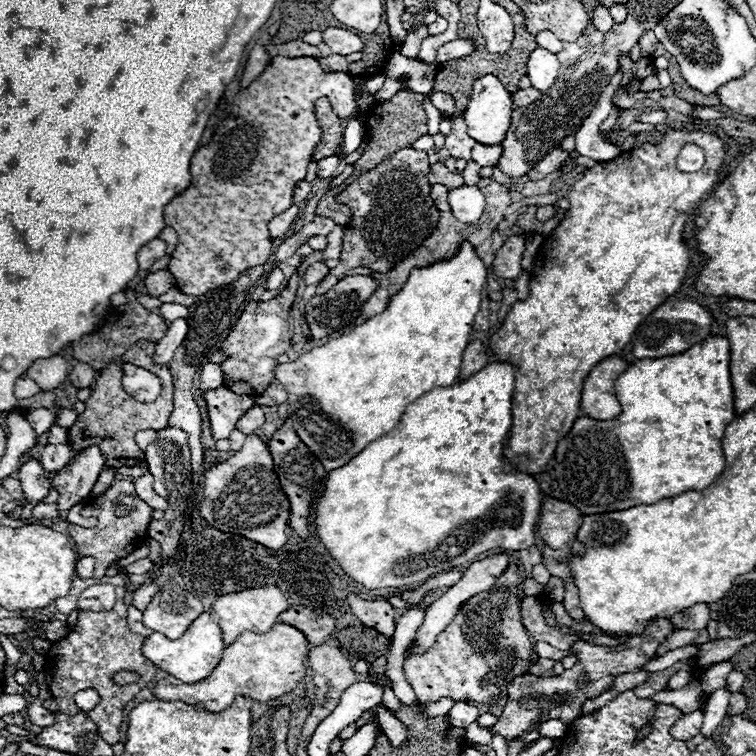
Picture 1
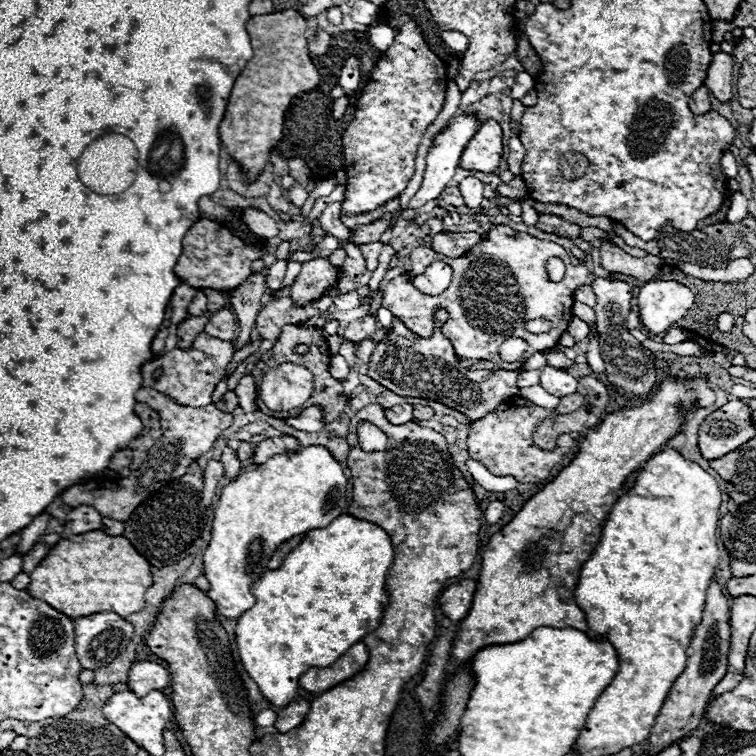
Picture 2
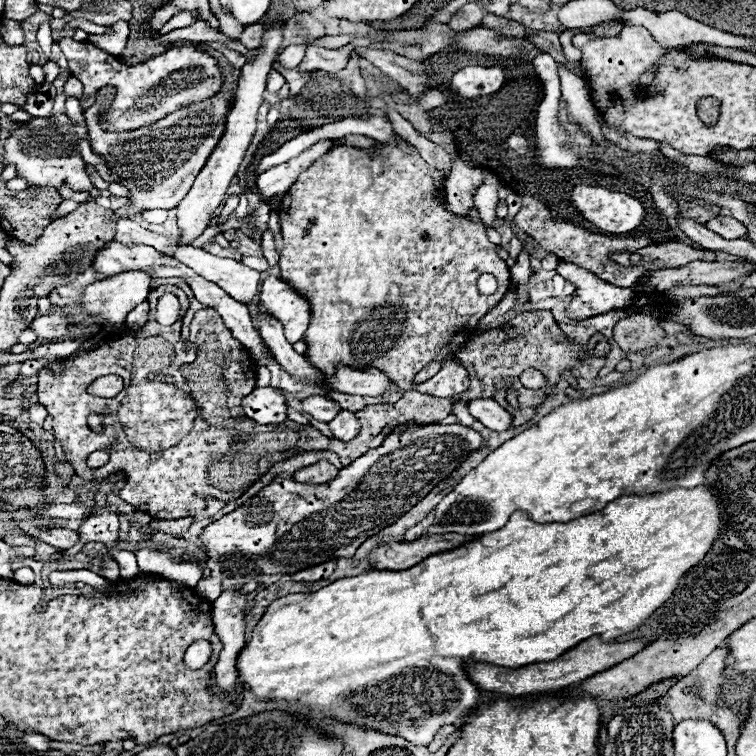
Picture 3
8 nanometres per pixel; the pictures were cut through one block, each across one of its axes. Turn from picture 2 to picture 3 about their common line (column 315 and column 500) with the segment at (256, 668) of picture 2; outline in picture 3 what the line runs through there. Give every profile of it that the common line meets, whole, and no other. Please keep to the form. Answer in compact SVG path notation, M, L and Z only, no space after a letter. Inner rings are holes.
M702 484L696 488L676 488L664 494L652 494L648 498L640 496L624 496L616 498L616 502L610 502L604 510L596 514L588 514L584 518L576 518L568 524L562 522L548 522L548 524L536 524L530 518L524 518L524 514L512 514L504 530L496 530L492 534L482 534L468 546L448 550L444 554L432 554L432 558L426 558L424 562L408 568L408 570L368 570L358 576L338 578L336 582L316 590L316 592L298 592L288 594L278 600L274 600L260 622L252 630L250 642L242 648L236 660L238 668L238 680L250 688L256 700L284 700L292 708L292 712L298 718L306 720L314 728L324 728L326 720L338 720L346 724L356 724L364 728L372 728L380 734L400 736L414 746L428 746L438 730L446 724L460 724L464 716L468 716L474 706L480 704L480 688L470 680L466 674L466 666L472 662L490 662L496 666L506 668L520 668L534 662L550 662L582 640L600 634L602 640L614 640L626 632L632 632L638 628L656 608L662 606L670 598L670 594L676 590L678 580L684 572L688 572L704 554L710 550L712 542L720 534L720 510L718 500L710 494L710 490Z

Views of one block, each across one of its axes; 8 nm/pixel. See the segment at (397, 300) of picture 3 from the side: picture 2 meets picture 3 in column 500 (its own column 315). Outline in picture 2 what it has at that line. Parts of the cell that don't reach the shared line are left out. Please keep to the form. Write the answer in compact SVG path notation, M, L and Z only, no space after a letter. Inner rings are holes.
M322 258L308 260L302 264L302 272L290 286L290 298L298 306L304 306L304 304L324 296L324 292L336 280L338 280L338 272L336 272L336 268L330 266L328 260L322 260Z

